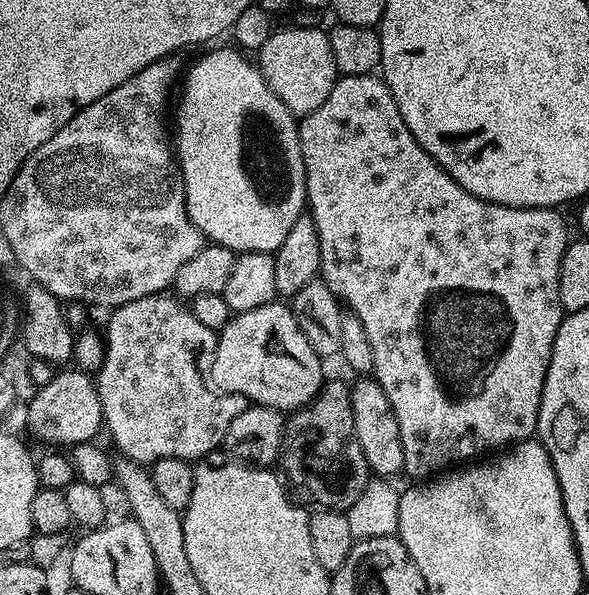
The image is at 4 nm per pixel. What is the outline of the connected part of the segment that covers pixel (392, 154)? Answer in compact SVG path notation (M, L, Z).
M376 74L340 76L334 90L330 90L326 97L326 102L322 102L318 110L303 117L298 127L304 181L308 191L306 208L318 230L319 275L347 307L348 304L352 307L349 308L351 315L362 322L366 338L370 338L370 346L374 350L374 379L382 386L394 410L394 418L398 418L398 434L402 436L403 475L428 478L449 466L483 457L493 450L518 444L521 440L533 439L536 436L546 370L554 350L554 338L566 315L562 298L558 294L558 274L562 266L562 254L570 243L570 235L563 218L559 216L561 213L555 208L511 208L491 204L462 190L462 186L458 186L458 182L454 182L454 178L450 178L450 174L446 174L446 170L442 170L442 166L438 166L438 162L434 162L434 158L430 158L430 154L418 146L406 122L402 122L402 114L398 114L398 106L390 90Z

